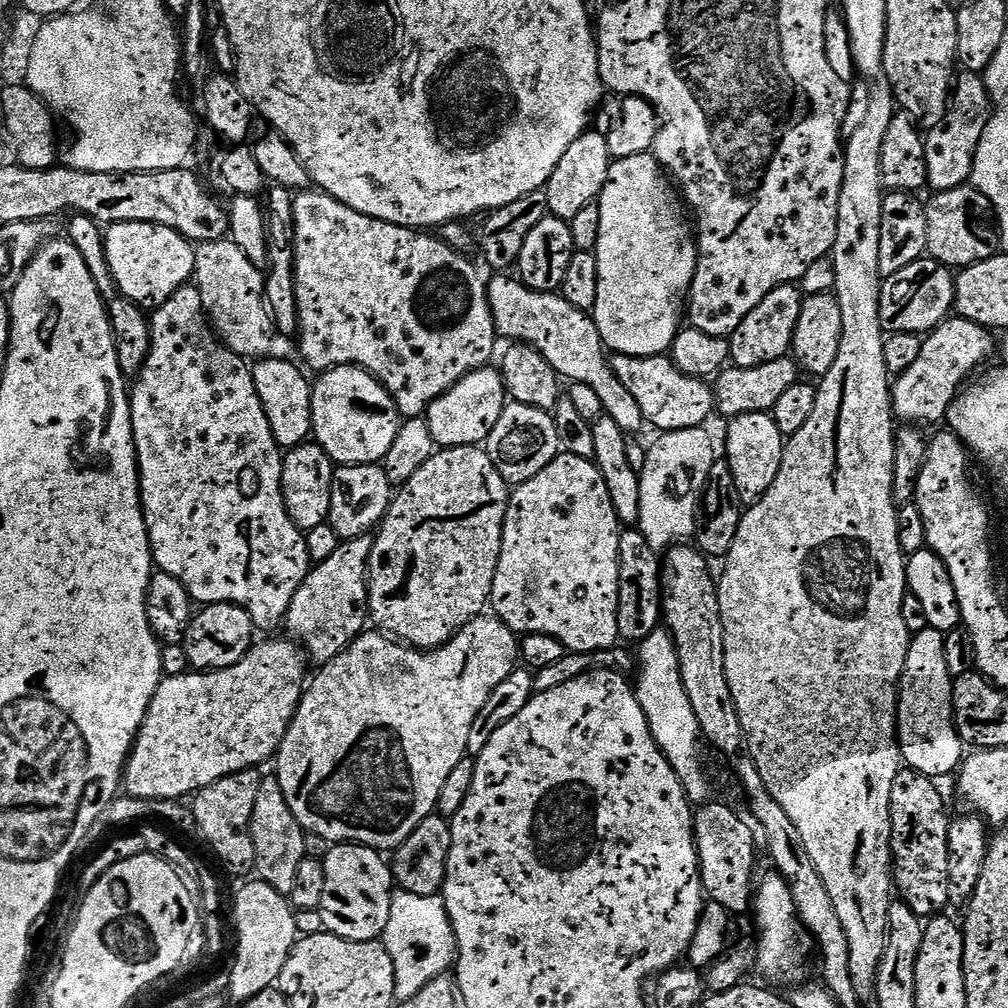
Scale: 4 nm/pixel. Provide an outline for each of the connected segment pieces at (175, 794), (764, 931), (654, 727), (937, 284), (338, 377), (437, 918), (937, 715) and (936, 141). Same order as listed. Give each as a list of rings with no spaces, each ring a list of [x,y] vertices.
[[[268,638],[265,644],[257,643],[255,646],[248,651],[245,656],[242,658],[242,662],[238,662],[234,666],[230,666],[229,668],[223,668],[222,670],[218,670],[217,672],[206,672],[203,670],[192,670],[189,671],[187,674],[182,676],[165,676],[163,680],[160,682],[160,686],[156,691],[154,698],[150,706],[148,707],[148,714],[144,719],[144,725],[140,728],[139,735],[136,736],[136,742],[132,748],[132,755],[129,756],[128,762],[126,765],[126,771],[124,774],[123,783],[126,785],[126,788],[129,788],[131,795],[135,797],[137,800],[180,800],[181,798],[188,798],[191,797],[193,794],[200,792],[206,786],[210,786],[214,782],[218,782],[222,778],[226,778],[230,774],[238,774],[239,772],[246,772],[249,770],[256,770],[259,769],[261,766],[259,764],[264,764],[273,759],[276,753],[280,750],[280,744],[284,741],[284,736],[288,732],[288,728],[292,725],[292,720],[296,717],[296,712],[300,709],[300,700],[303,699],[304,693],[306,691],[306,685],[309,683],[310,680],[310,671],[308,672],[308,664],[310,665],[309,657],[306,655],[306,652],[303,647],[299,643],[293,642],[291,639],[288,640],[272,640],[276,638]]]
[[[771,875],[762,882],[760,880],[754,892],[756,928],[760,931],[756,945],[756,962],[759,971],[764,971],[765,978],[773,980],[773,982],[768,981],[773,985],[800,986],[809,979],[808,946],[810,948],[810,940],[797,916],[791,886],[781,875]]]
[[[658,630],[650,634],[646,639],[639,641],[640,656],[638,652],[638,668],[640,664],[640,681],[635,681],[634,687],[636,696],[640,699],[642,710],[648,719],[648,725],[652,731],[656,744],[664,752],[664,757],[670,762],[670,766],[678,774],[682,786],[688,791],[688,798],[693,802],[704,802],[709,799],[708,791],[712,784],[708,781],[708,772],[704,769],[704,752],[700,749],[700,740],[702,742],[702,733],[698,714],[694,714],[694,706],[688,697],[688,691],[684,685],[682,670],[680,669],[680,649],[677,641],[673,639],[671,632],[667,630]]]
[[[921,258],[887,277],[880,286],[880,317],[889,333],[927,334],[949,319],[956,302],[956,276],[940,260]]]
[[[337,364],[319,373],[312,384],[312,436],[330,454],[332,463],[341,465],[380,464],[394,443],[402,417],[396,399],[365,368]]]
[[[393,891],[390,922],[382,937],[384,948],[394,962],[394,994],[397,1001],[409,1000],[434,978],[445,975],[456,958],[456,939],[450,918],[446,915],[443,895],[423,896]]]
[[[926,627],[911,637],[904,676],[900,680],[900,704],[896,707],[896,734],[900,738],[900,754],[903,763],[922,775],[933,778],[948,776],[959,769],[966,756],[966,745],[956,729],[956,717],[952,714],[952,672],[947,664],[945,633]]]
[[[961,71],[955,77],[950,92],[948,111],[938,122],[938,126],[927,129],[924,149],[928,170],[927,187],[933,193],[949,192],[951,188],[965,187],[971,181],[974,158],[978,142],[986,130],[992,116],[992,96],[984,85],[984,77],[979,72]]]

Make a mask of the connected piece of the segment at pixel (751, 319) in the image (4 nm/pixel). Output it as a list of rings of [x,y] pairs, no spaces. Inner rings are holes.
[[[783,284],[770,290],[770,294],[766,294],[750,314],[746,314],[744,321],[732,333],[731,363],[738,368],[753,368],[789,355],[804,301],[805,297],[796,284]]]

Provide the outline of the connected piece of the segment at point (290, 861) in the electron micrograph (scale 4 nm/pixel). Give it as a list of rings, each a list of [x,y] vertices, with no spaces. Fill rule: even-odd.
[[[274,774],[265,775],[258,786],[258,799],[254,801],[254,814],[251,822],[254,838],[254,854],[256,862],[254,872],[265,884],[274,886],[278,894],[292,897],[294,882],[298,878],[298,866],[307,857],[304,828],[294,818],[290,810],[290,802],[286,802],[286,794],[282,794],[280,780]]]

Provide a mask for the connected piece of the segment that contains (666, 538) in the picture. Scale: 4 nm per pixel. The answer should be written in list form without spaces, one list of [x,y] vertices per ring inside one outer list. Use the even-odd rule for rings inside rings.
[[[701,426],[698,428],[687,428],[686,430],[674,430],[673,432],[666,432],[657,435],[657,440],[653,442],[652,449],[648,452],[648,457],[644,460],[644,468],[639,469],[640,473],[640,518],[638,521],[638,530],[650,542],[650,546],[654,546],[658,550],[667,550],[677,542],[687,541],[689,538],[695,537],[698,532],[698,517],[702,512],[702,501],[704,498],[704,489],[708,486],[708,479],[710,478],[710,470],[718,463],[718,456],[716,456],[716,444],[712,441],[712,436],[708,433],[707,427]]]

